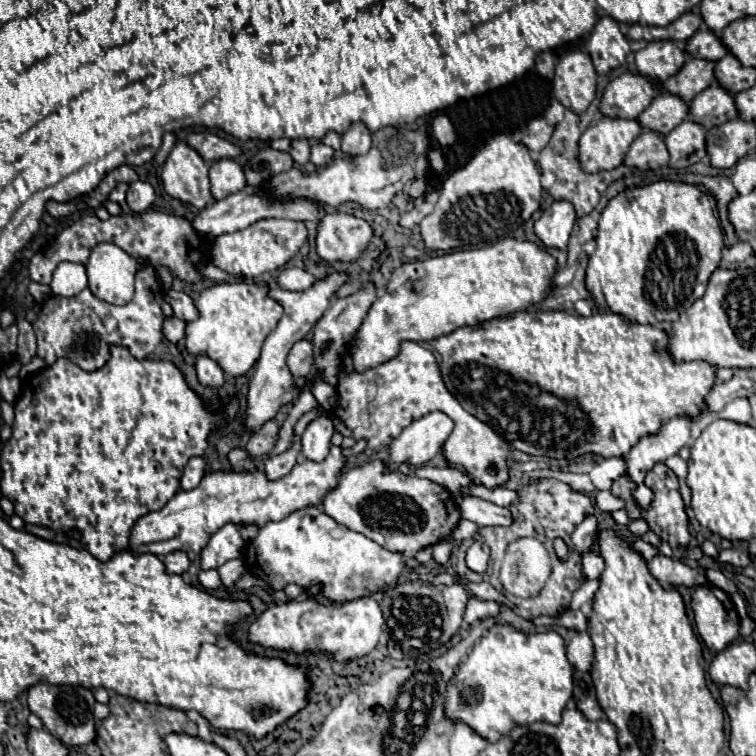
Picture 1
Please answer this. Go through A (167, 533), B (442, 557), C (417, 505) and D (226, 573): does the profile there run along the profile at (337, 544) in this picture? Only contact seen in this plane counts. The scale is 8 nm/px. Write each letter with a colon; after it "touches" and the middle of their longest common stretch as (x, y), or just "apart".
A: touches (289, 514)
B: apart
C: touches (361, 533)
D: touches (244, 564)

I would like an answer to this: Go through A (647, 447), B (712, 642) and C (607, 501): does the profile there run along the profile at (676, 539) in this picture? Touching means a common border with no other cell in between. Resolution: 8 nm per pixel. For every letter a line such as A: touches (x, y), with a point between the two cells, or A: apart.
A: touches (651, 470)
B: apart
C: touches (618, 498)

